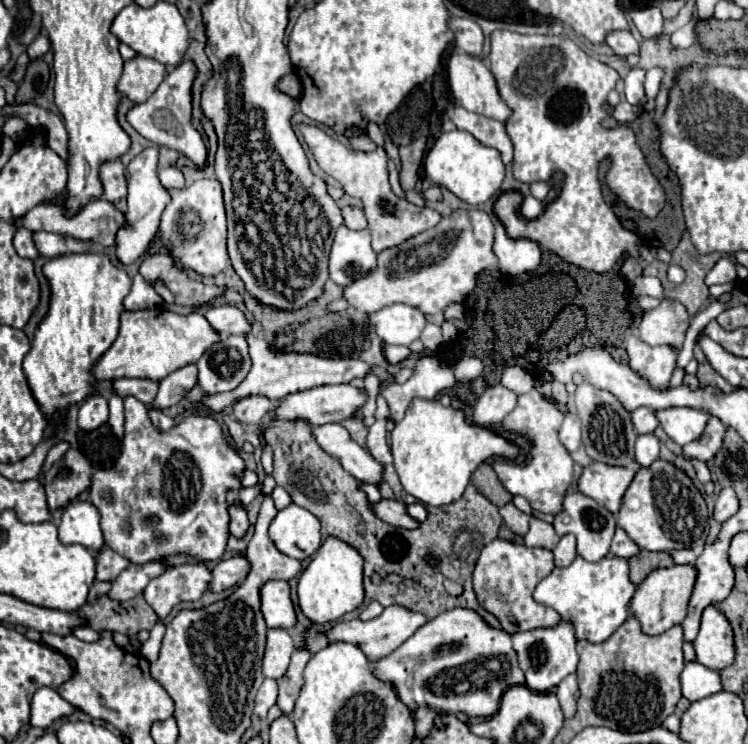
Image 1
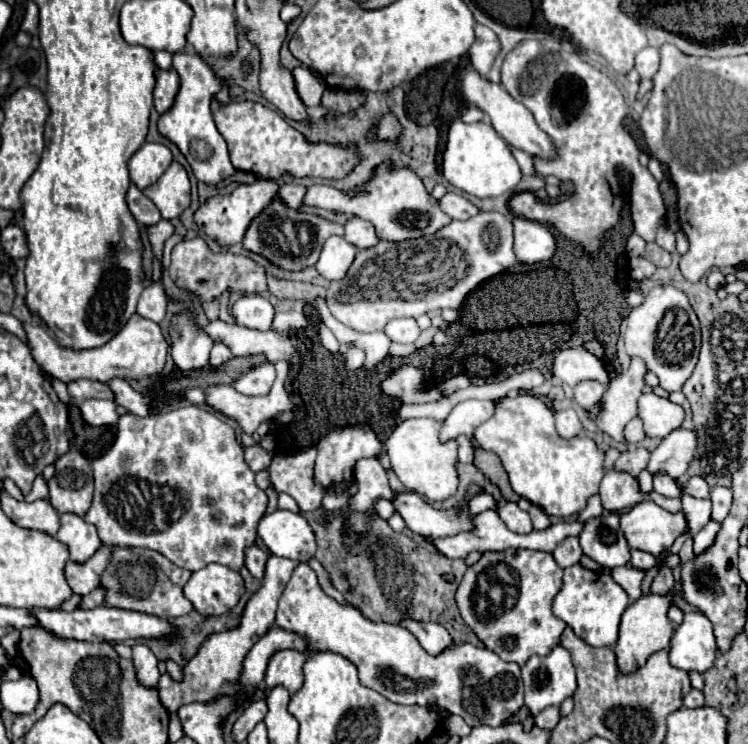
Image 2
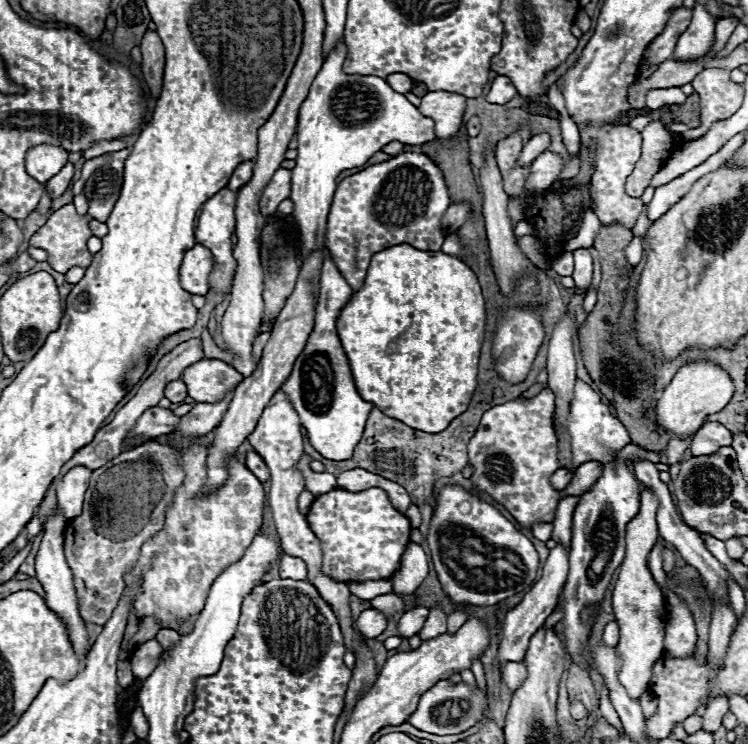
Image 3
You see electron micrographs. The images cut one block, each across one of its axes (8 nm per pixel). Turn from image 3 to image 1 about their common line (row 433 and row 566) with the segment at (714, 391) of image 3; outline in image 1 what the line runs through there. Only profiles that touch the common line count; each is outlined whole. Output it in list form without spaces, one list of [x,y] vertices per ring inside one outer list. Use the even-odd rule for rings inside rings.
[[[674,564],[670,568],[656,568],[646,576],[630,604],[630,612],[640,620],[646,634],[662,634],[664,630],[680,624],[686,618],[686,608],[692,596],[696,574],[696,568],[690,564]]]

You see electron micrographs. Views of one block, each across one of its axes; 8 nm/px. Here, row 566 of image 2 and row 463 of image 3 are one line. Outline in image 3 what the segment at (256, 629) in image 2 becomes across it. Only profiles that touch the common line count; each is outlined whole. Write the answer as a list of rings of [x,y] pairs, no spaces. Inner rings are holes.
[[[276,392],[274,398],[268,402],[268,406],[264,408],[254,432],[248,436],[248,442],[254,446],[254,450],[264,458],[266,466],[270,468],[270,494],[268,494],[268,500],[270,500],[270,508],[272,508],[272,514],[274,514],[274,522],[276,522],[276,530],[278,530],[278,536],[280,536],[280,542],[282,542],[282,550],[286,554],[292,554],[292,556],[298,556],[306,562],[308,566],[308,580],[316,586],[316,590],[320,592],[320,596],[330,602],[330,606],[334,608],[340,624],[342,624],[342,634],[344,634],[344,644],[346,648],[354,650],[356,654],[356,668],[352,670],[352,682],[348,686],[348,692],[346,692],[346,708],[348,712],[354,708],[354,702],[374,684],[376,680],[376,670],[374,670],[374,658],[372,658],[372,652],[370,648],[364,644],[360,646],[358,642],[362,640],[362,636],[354,630],[352,626],[352,620],[350,620],[350,606],[348,606],[348,600],[350,600],[350,590],[344,582],[336,582],[328,576],[322,574],[320,566],[322,566],[322,548],[320,548],[320,540],[312,534],[306,518],[298,512],[298,506],[296,506],[296,500],[298,500],[298,494],[304,490],[304,478],[300,472],[294,470],[296,462],[300,460],[300,456],[304,454],[302,450],[302,432],[300,432],[300,420],[298,420],[298,414],[292,410],[292,404],[286,400],[286,396],[282,392]]]

